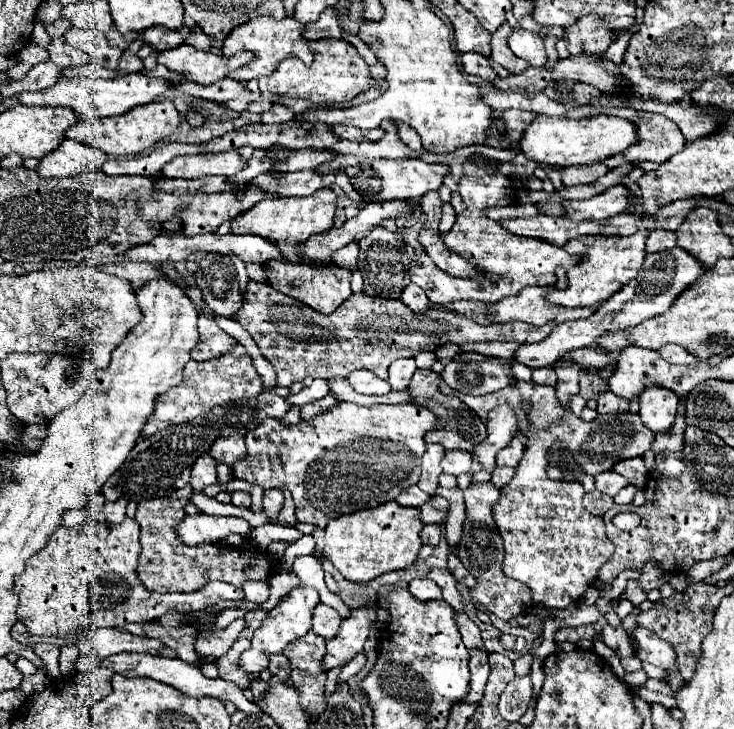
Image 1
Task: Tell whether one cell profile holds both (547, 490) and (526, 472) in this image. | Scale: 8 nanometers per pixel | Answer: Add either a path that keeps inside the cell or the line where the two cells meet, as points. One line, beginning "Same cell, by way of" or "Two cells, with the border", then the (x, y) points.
Same cell, by way of (548, 488), (537, 482)

